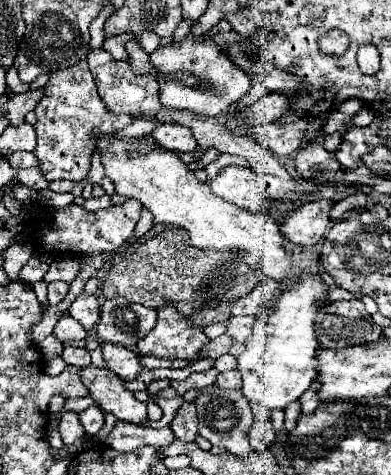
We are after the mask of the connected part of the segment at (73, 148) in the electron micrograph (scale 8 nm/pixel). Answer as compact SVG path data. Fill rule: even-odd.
M87 60L49 74L49 82L43 88L43 98L37 108L37 148L33 150L39 158L39 170L47 182L53 180L83 180L91 168L91 154L97 146L95 134L115 134L131 124L131 116L107 112L99 100L93 74Z

